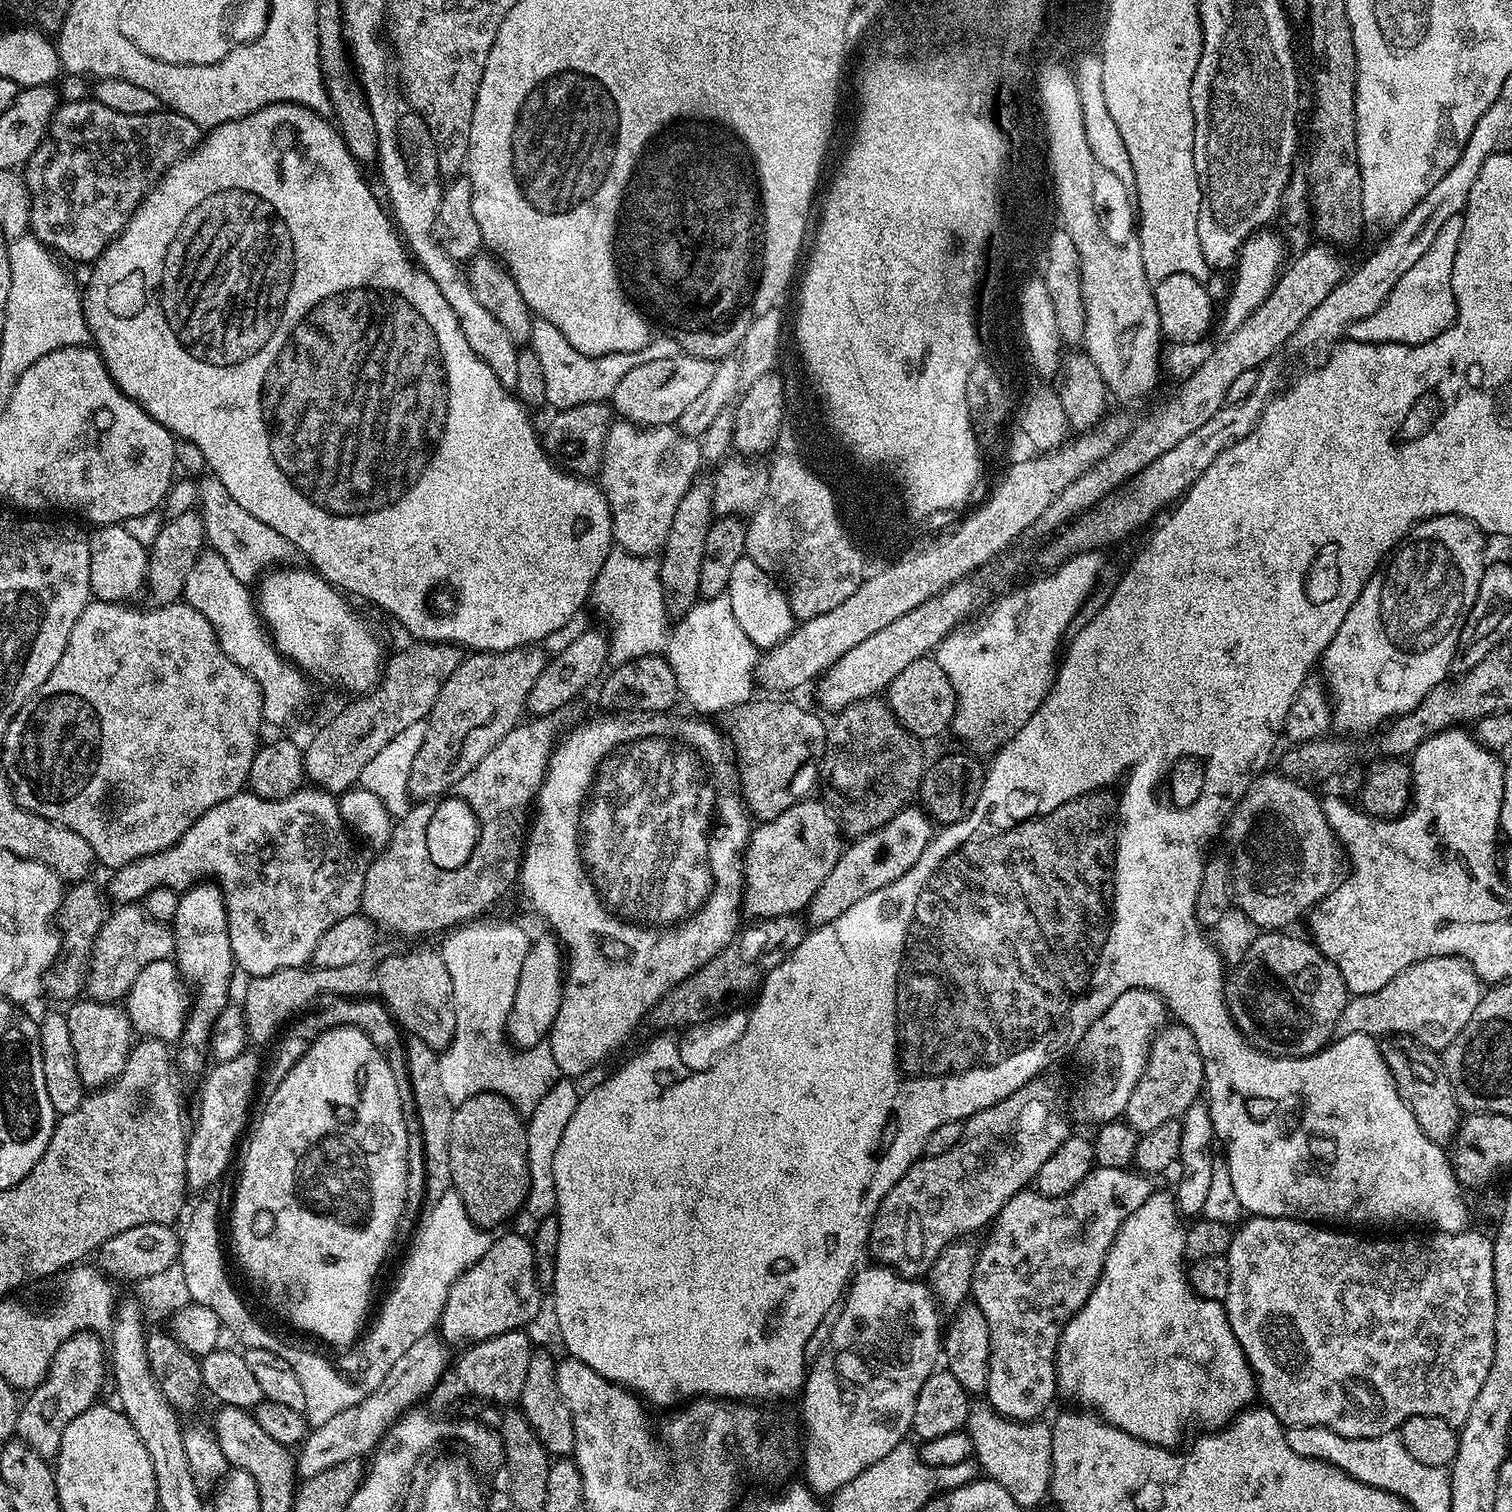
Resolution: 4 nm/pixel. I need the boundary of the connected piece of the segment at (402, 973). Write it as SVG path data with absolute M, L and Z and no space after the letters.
M416 948L413 952L390 954L376 965L374 988L397 1025L408 1036L417 1036L426 1046L443 1050L455 1034L455 1006L452 1001L450 973L439 951Z

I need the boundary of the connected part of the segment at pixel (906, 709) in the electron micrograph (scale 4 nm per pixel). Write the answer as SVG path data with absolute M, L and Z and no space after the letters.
M925 658L910 662L910 666L892 680L886 689L886 703L896 715L896 721L913 736L940 736L951 729L956 713L956 691L942 666L938 666L934 658Z

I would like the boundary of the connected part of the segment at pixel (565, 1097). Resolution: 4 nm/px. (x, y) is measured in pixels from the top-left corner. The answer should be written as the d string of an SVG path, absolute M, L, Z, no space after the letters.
M560 1078L550 1086L545 1097L526 1120L526 1158L528 1159L528 1196L524 1200L524 1208L533 1216L533 1221L545 1220L556 1211L556 1187L554 1186L554 1154L558 1150L558 1142L562 1142L562 1133L570 1122L570 1117L578 1106L582 1095L571 1079Z

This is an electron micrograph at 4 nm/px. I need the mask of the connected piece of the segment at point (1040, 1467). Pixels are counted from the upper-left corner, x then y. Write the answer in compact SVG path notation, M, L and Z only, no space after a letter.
M987 1402L973 1403L968 1410L966 1431L972 1440L975 1463L982 1469L983 1475L987 1479L1002 1485L1006 1494L1010 1494L1010 1498L1014 1498L1014 1502L1024 1510L1042 1503L1050 1492L1052 1481L1052 1429L1047 1423L1040 1423L1044 1422L1009 1420L1002 1413L995 1412L991 1404Z

